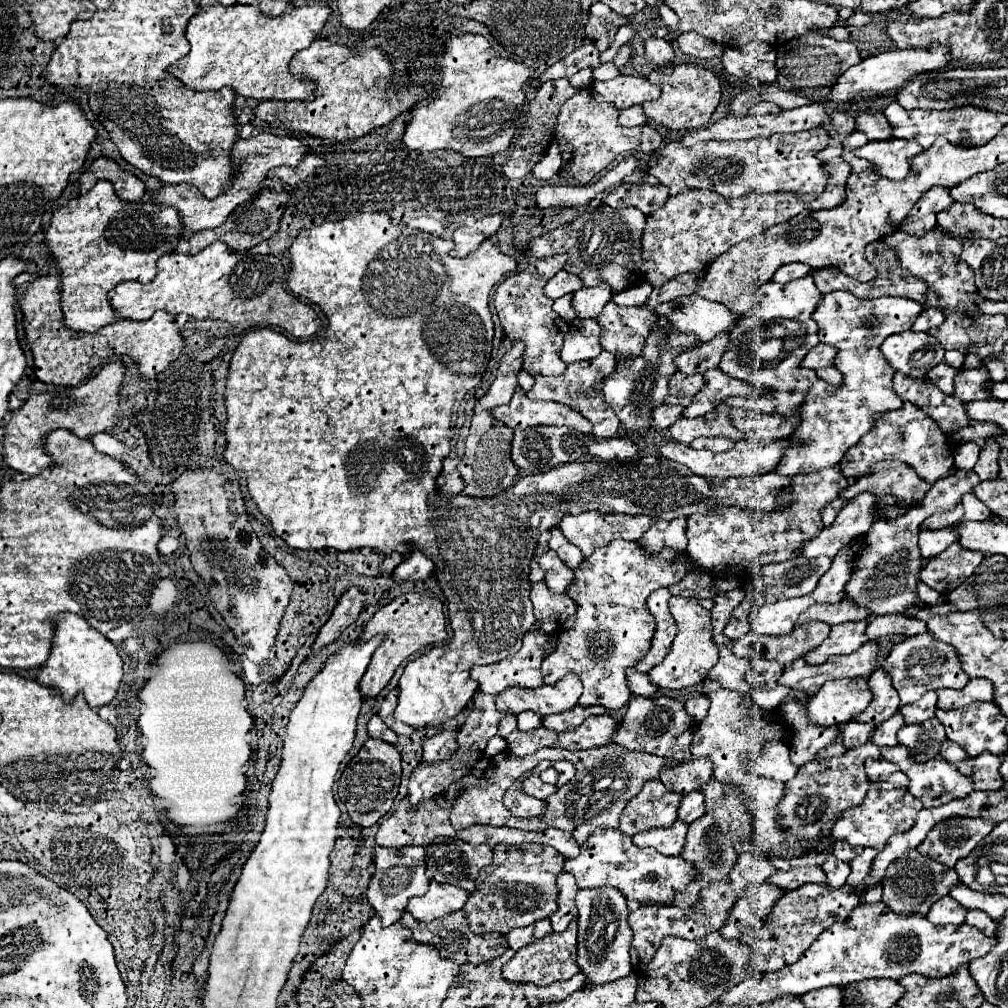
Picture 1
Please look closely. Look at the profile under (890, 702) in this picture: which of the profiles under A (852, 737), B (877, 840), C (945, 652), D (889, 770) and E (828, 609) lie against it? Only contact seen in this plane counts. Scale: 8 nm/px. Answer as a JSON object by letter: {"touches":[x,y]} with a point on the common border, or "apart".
{"A":{"touches":[865,722]},"B":"apart","C":{"touches":[891,683]},"D":"apart","E":"apart"}

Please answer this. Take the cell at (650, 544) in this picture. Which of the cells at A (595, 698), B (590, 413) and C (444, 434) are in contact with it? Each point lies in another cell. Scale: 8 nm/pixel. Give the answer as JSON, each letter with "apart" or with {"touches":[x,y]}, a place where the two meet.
{"A":{"touches":[658,552]},"B":"apart","C":{"touches":[672,519]}}

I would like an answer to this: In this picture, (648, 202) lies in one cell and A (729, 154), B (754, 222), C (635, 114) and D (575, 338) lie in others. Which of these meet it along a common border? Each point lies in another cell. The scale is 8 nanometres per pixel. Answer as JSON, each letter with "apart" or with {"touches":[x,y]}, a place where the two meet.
{"A":{"touches":[666,187]},"B":{"touches":[659,208]},"C":"apart","D":"apart"}

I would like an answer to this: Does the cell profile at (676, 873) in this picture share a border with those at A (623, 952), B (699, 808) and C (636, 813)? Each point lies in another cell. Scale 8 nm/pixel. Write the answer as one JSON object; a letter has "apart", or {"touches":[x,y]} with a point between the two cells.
{"A":{"touches":[612,887]},"B":"apart","C":{"touches":[623,833]}}

